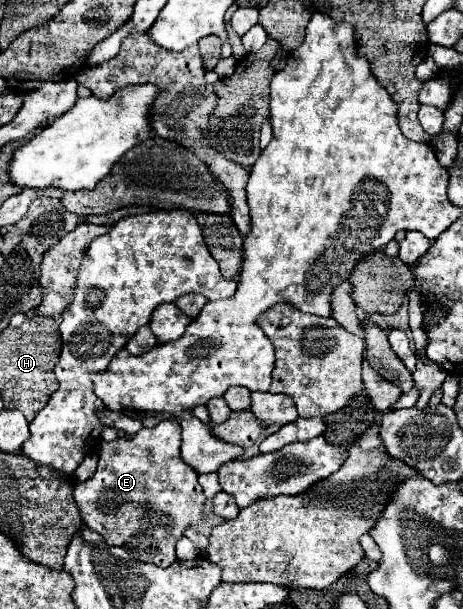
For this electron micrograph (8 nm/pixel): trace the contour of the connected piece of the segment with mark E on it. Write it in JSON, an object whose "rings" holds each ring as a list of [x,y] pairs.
{"rings":[[[161,420],[155,428],[141,428],[139,432],[113,442],[101,442],[97,472],[87,482],[75,484],[73,490],[73,498],[89,530],[101,534],[107,544],[125,548],[131,558],[139,562],[153,562],[161,568],[175,562],[175,542],[183,536],[183,530],[203,520],[201,510],[205,494],[197,482],[197,472],[181,460],[179,444],[181,426],[175,420]]]}

